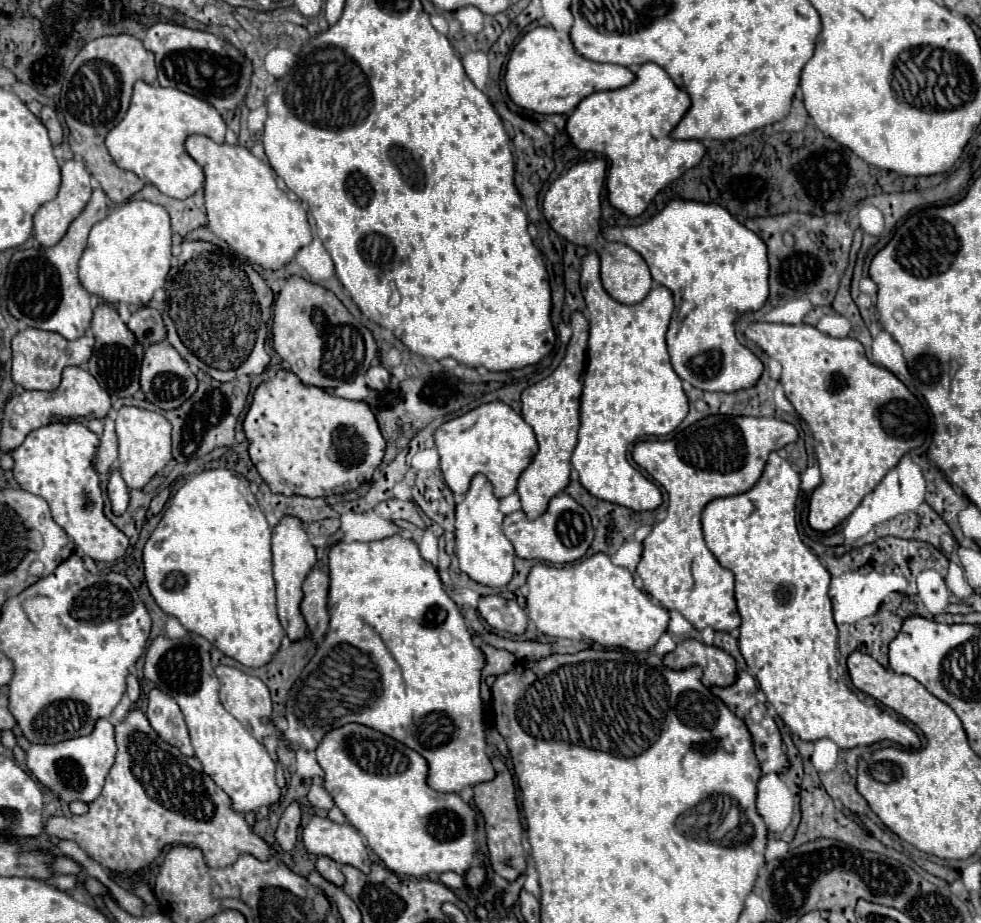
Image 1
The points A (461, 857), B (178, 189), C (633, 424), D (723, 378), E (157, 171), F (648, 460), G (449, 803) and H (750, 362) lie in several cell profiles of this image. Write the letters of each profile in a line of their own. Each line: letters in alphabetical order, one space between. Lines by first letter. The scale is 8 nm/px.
A G
B E
C
D H
F

